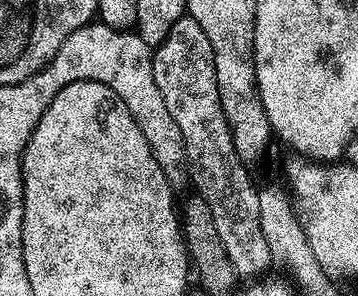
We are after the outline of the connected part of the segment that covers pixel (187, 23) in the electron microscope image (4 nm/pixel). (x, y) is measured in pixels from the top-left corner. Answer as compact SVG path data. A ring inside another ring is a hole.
M188 16L175 20L175 28L171 28L171 32L167 32L167 36L160 42L160 44L152 51L153 56L153 71L155 72L155 84L159 84L159 92L163 92L163 100L167 103L167 109L171 111L171 117L175 119L175 124L179 124L179 132L183 132L183 140L185 141L185 160L191 171L191 182L195 187L197 185L196 193L200 197L207 200L207 208L211 208L211 216L215 216L215 229L219 231L219 240L223 240L223 248L227 248L227 256L231 256L231 264L235 268L235 272L242 279L253 280L256 274L264 272L268 266L271 266L271 259L269 257L269 249L267 248L267 240L263 238L261 231L261 224L259 222L259 196L257 195L258 187L253 186L253 182L249 179L246 163L242 162L241 158L235 152L235 144L233 137L229 131L227 124L227 116L221 107L219 100L219 88L215 80L215 56L211 48L211 40L207 40L207 32L203 32L203 28L199 28L199 24L194 18Z

